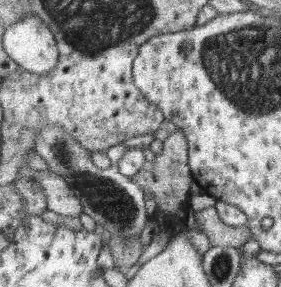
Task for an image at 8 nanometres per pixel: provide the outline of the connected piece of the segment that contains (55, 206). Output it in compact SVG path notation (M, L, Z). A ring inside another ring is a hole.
M42 172L42 180L38 180L48 200L48 210L66 217L78 217L85 213L81 201L76 197L64 178L54 172Z

